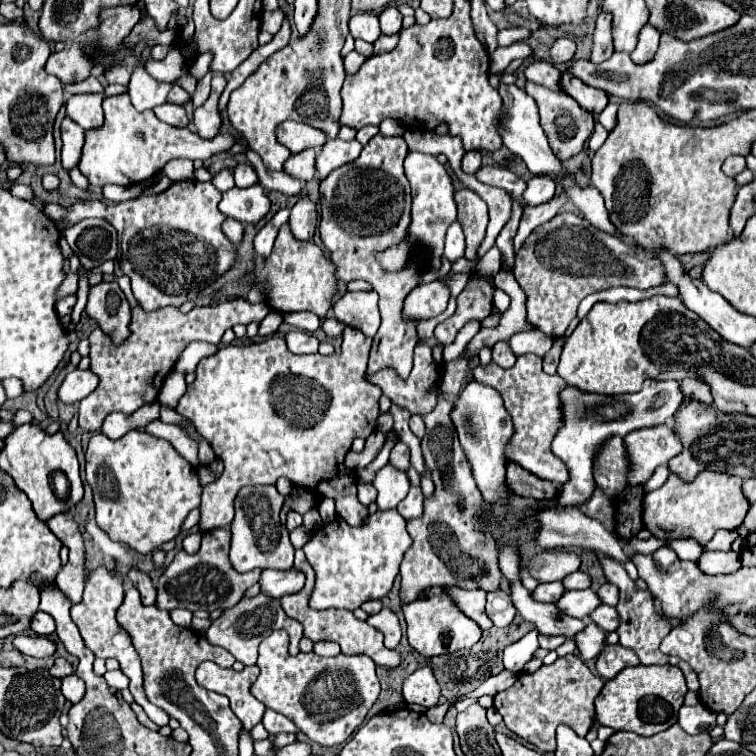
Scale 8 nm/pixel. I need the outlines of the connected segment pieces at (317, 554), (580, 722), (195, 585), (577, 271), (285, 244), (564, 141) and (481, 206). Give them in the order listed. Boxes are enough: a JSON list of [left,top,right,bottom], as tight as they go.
[[303,510,411,610],[493,654,603,752],[155,528,261,610],[513,212,667,338],[261,224,337,318],[525,82,593,160],[455,188,487,260]]

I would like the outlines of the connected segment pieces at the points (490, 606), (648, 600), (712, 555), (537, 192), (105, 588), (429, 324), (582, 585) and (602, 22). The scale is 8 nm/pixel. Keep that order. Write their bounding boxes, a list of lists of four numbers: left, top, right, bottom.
[[485,590,517,628],[597,554,699,690],[697,552,741,574],[523,176,555,206],[71,566,169,726],[417,300,455,342],[561,570,591,590],[591,14,613,64]]

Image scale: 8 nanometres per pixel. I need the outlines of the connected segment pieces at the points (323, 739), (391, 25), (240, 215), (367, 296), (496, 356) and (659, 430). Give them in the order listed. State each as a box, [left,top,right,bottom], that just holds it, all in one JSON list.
[[251,630,379,746],[379,6,401,36],[219,184,269,224],[335,291,380,338],[493,342,515,368],[625,426,681,484]]

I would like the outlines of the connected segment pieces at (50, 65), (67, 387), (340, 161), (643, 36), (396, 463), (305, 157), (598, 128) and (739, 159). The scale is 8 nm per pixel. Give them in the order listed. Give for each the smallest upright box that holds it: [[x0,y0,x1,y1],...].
[[47,42,89,84],[57,370,97,404],[317,138,363,178],[631,24,661,64],[389,442,409,470],[283,148,315,182],[589,122,607,150],[723,156,745,178]]

